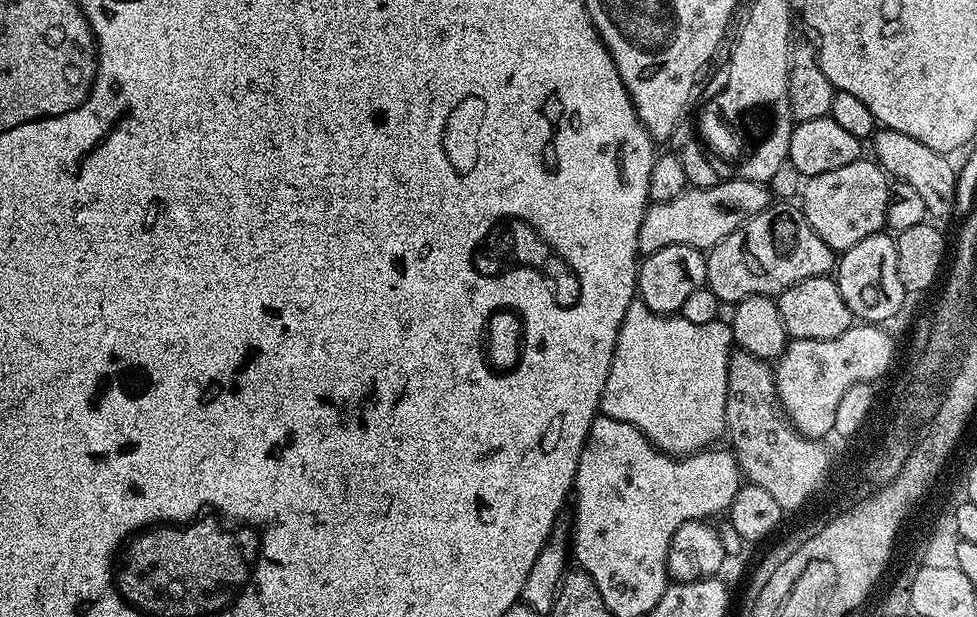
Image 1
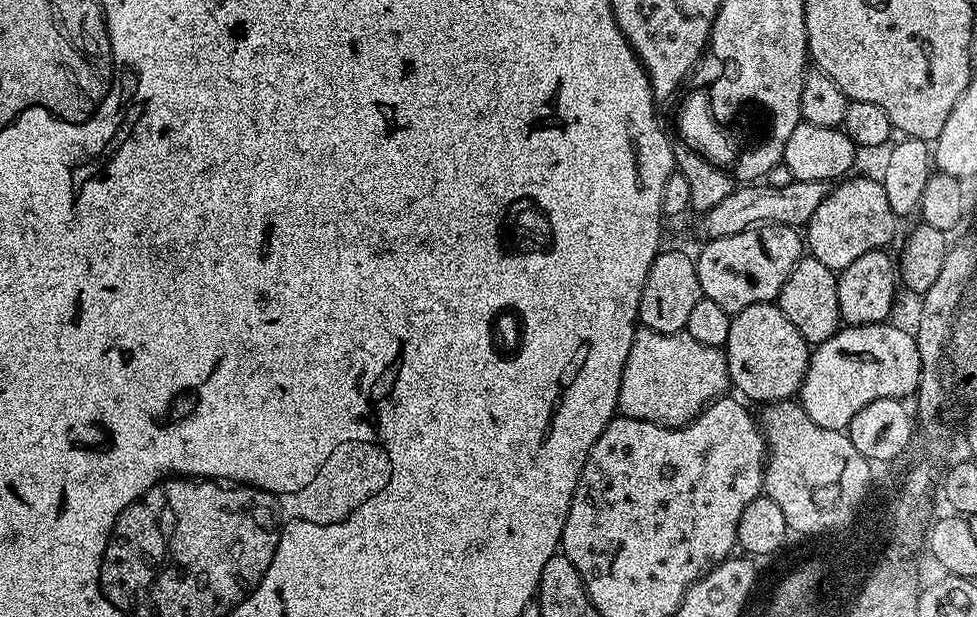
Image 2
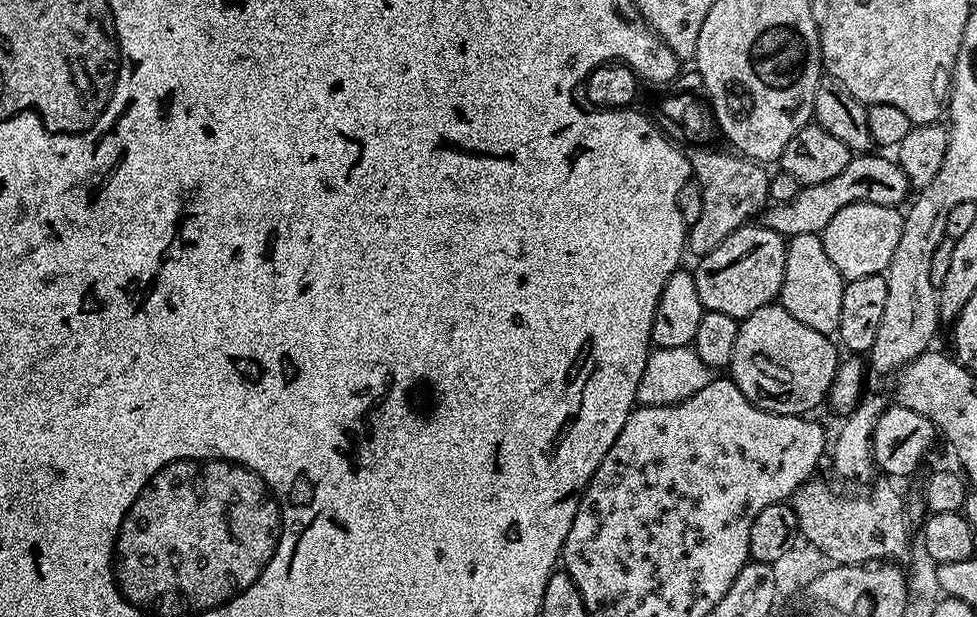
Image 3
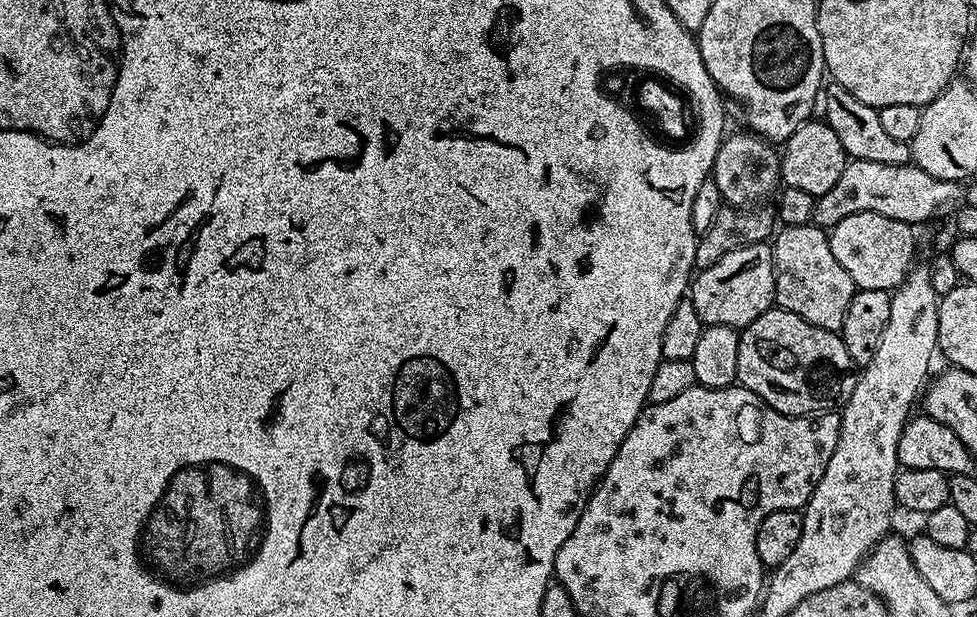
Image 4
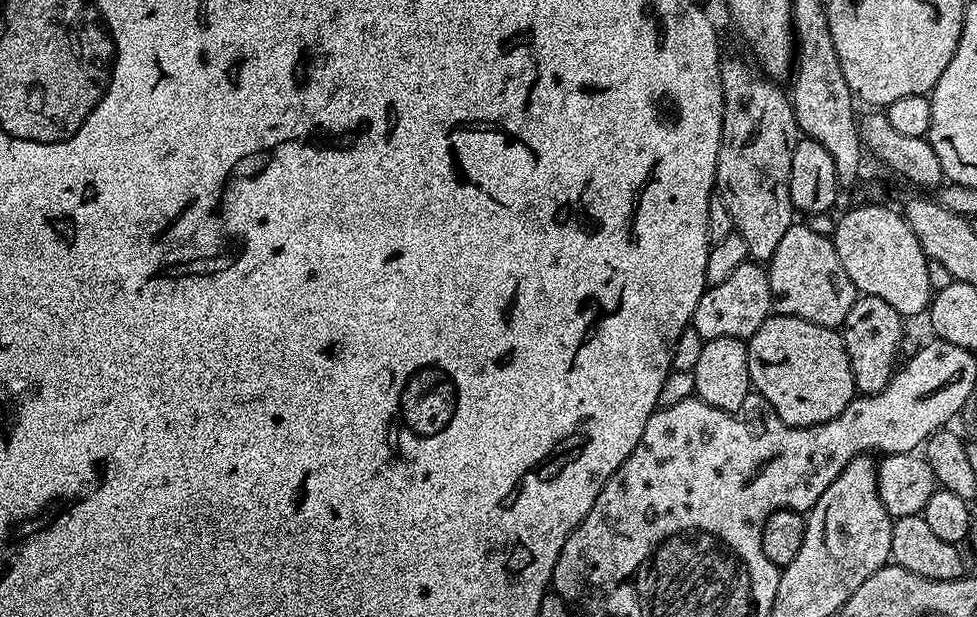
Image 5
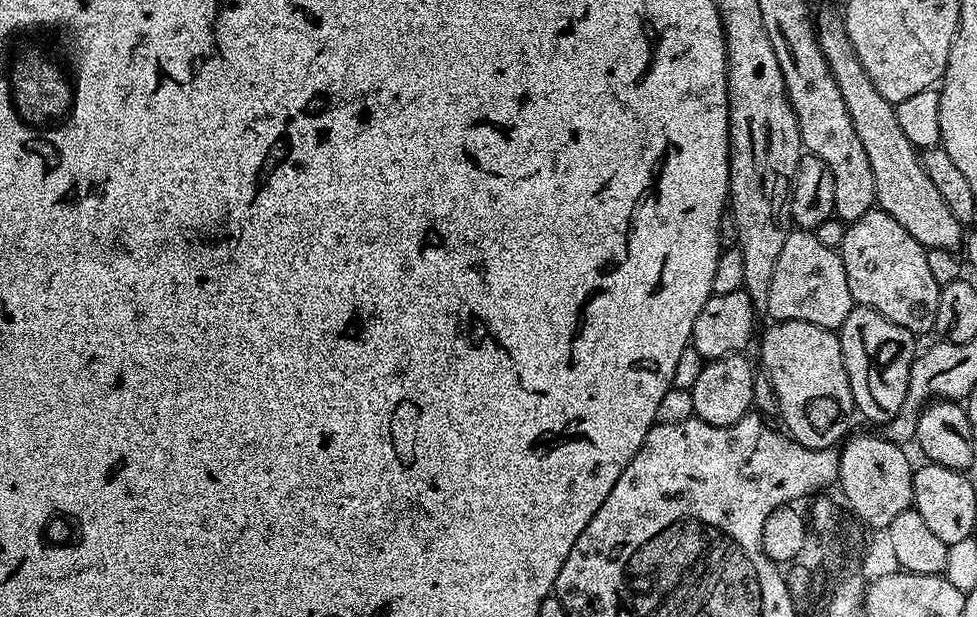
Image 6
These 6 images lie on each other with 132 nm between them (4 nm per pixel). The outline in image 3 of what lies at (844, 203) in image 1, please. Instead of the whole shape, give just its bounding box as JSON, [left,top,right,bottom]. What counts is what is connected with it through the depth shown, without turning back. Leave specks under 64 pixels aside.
[822,202,904,281]

